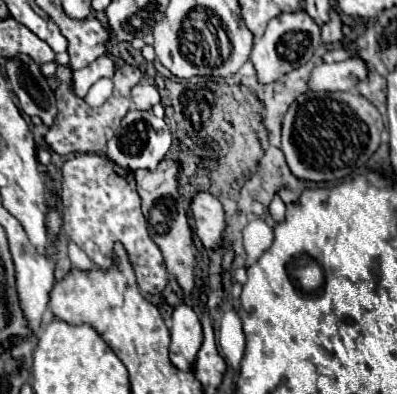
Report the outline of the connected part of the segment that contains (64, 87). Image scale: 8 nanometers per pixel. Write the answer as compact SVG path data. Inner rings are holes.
M121 65L115 71L113 83L115 83L115 91L101 107L89 107L81 97L77 97L71 89L69 89L69 81L71 81L71 69L67 67L57 67L57 79L61 81L59 89L55 91L55 99L57 99L57 119L55 125L49 129L49 133L45 135L47 145L57 151L59 155L67 155L67 153L103 153L105 151L105 143L107 139L111 139L111 135L119 129L121 119L125 117L125 113L129 111L131 105L131 89L143 79L143 73L133 67L133 65Z

